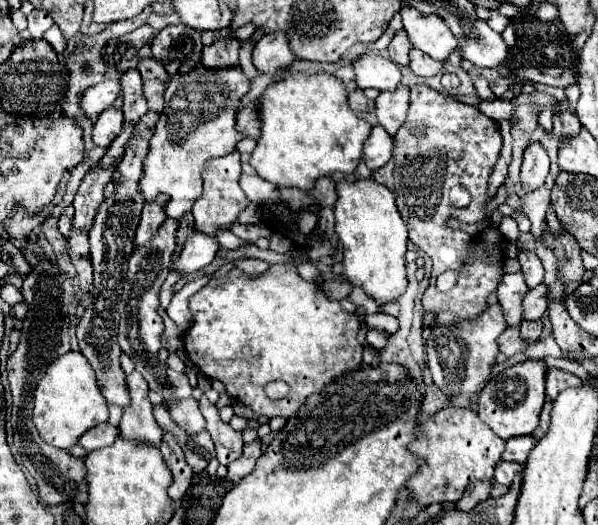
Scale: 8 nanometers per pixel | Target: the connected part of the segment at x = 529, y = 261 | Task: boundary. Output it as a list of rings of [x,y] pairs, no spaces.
[[[521,251],[517,259],[521,263],[521,271],[525,275],[525,281],[527,281],[529,289],[533,289],[539,283],[543,283],[543,265],[541,265],[541,261],[539,261],[539,257],[535,253]]]

